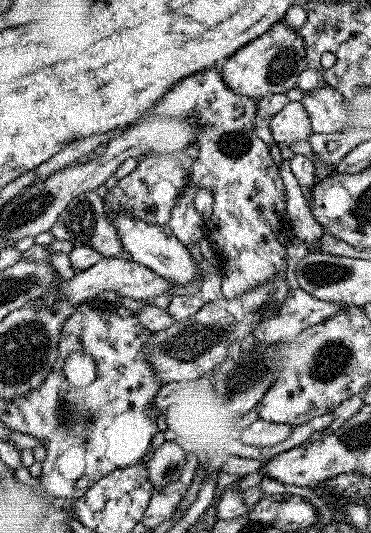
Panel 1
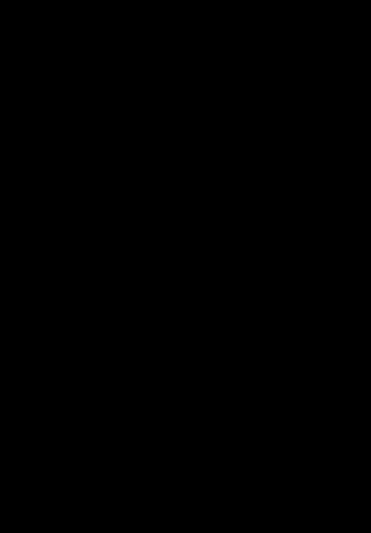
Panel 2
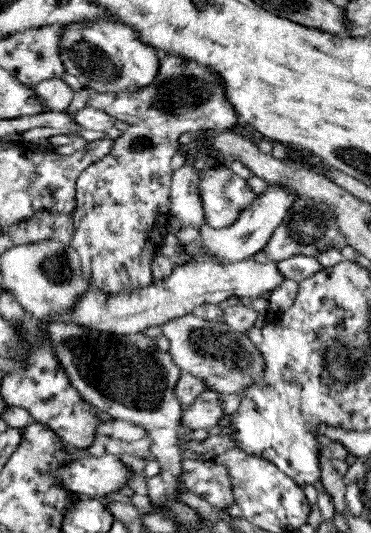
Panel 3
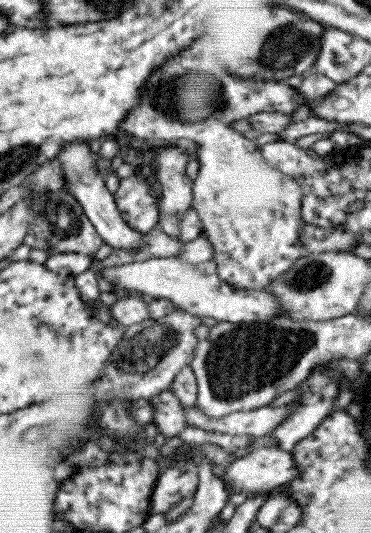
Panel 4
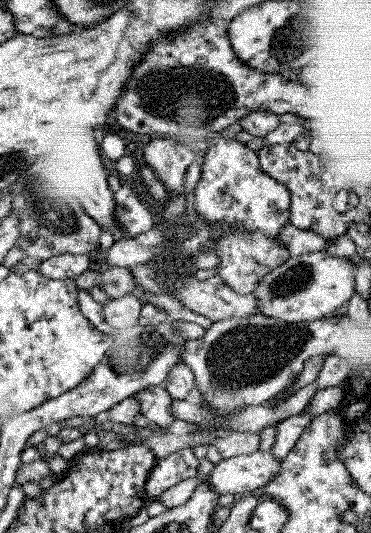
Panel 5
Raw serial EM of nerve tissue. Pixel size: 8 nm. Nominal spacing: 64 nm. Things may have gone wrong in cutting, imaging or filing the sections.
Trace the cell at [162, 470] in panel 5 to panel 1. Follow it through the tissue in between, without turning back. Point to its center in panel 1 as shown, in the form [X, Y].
[163, 504]

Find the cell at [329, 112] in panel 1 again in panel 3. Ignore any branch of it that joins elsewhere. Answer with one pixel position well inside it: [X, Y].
[55, 92]

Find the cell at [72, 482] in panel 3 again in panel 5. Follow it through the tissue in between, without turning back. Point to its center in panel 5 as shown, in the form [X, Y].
[239, 476]

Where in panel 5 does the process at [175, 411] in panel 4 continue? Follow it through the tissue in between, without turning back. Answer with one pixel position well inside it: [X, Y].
[155, 404]

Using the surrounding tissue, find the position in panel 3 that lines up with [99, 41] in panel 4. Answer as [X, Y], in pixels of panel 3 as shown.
[275, 37]

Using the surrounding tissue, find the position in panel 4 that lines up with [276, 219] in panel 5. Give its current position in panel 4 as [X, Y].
[283, 217]

